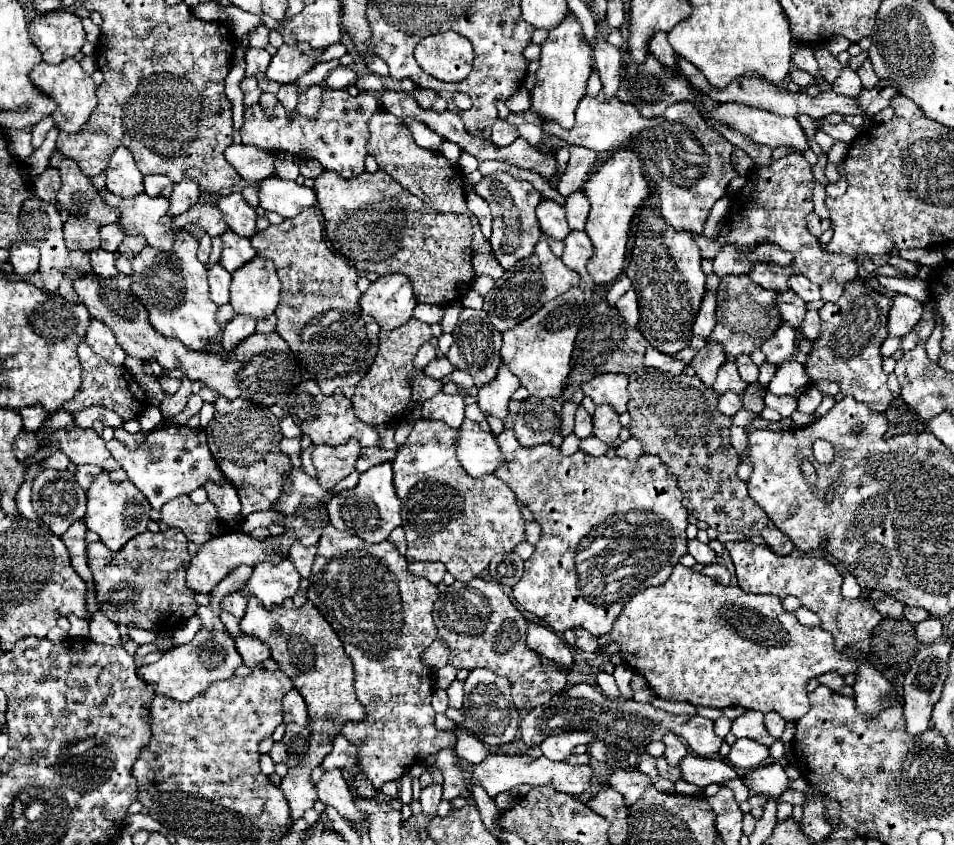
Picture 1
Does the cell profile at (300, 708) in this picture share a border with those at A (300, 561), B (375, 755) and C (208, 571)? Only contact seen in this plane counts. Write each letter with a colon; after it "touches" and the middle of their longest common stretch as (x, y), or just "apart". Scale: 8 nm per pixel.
A: apart
B: apart
C: apart

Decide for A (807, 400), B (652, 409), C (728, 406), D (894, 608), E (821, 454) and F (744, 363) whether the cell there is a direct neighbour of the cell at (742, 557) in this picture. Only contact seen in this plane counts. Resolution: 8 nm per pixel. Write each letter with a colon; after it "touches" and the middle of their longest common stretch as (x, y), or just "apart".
A: apart
B: touches (776, 552)
C: apart
D: touches (874, 606)
E: apart
F: apart

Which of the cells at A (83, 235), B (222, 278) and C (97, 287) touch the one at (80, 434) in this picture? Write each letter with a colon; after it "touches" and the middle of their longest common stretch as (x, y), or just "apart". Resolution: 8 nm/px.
A: apart
B: apart
C: apart

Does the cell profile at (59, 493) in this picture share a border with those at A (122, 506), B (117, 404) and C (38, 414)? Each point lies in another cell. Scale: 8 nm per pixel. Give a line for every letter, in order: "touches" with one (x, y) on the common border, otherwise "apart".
A: touches (85, 505)
B: apart
C: apart

